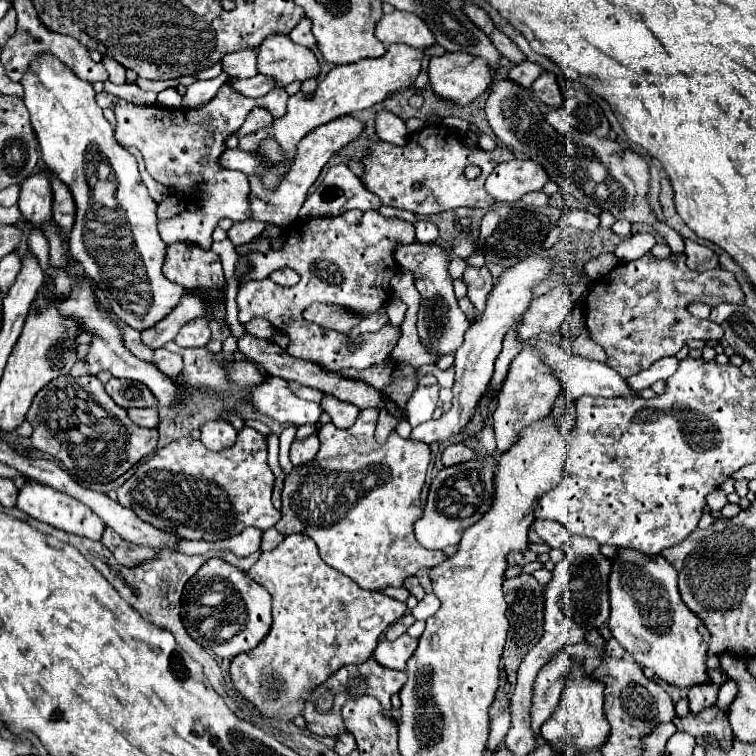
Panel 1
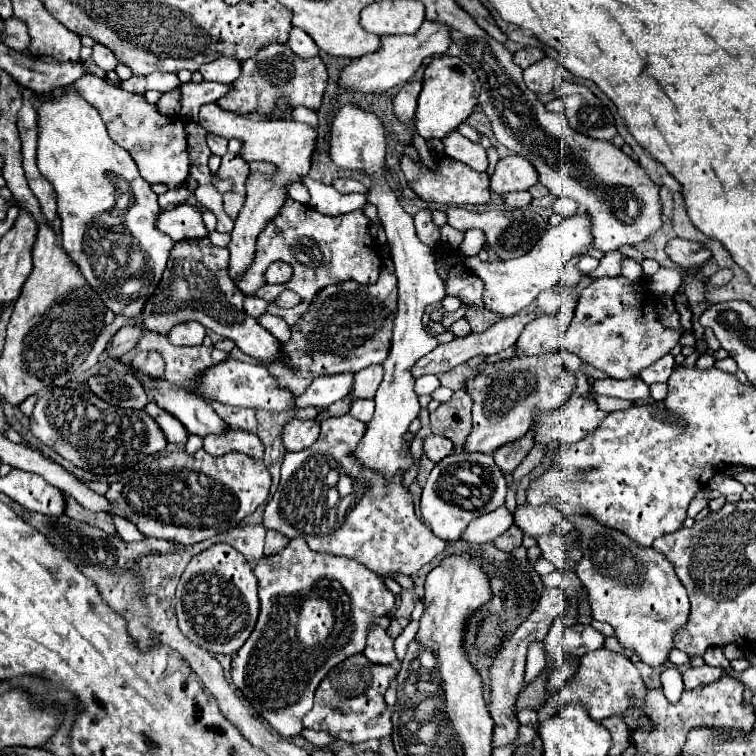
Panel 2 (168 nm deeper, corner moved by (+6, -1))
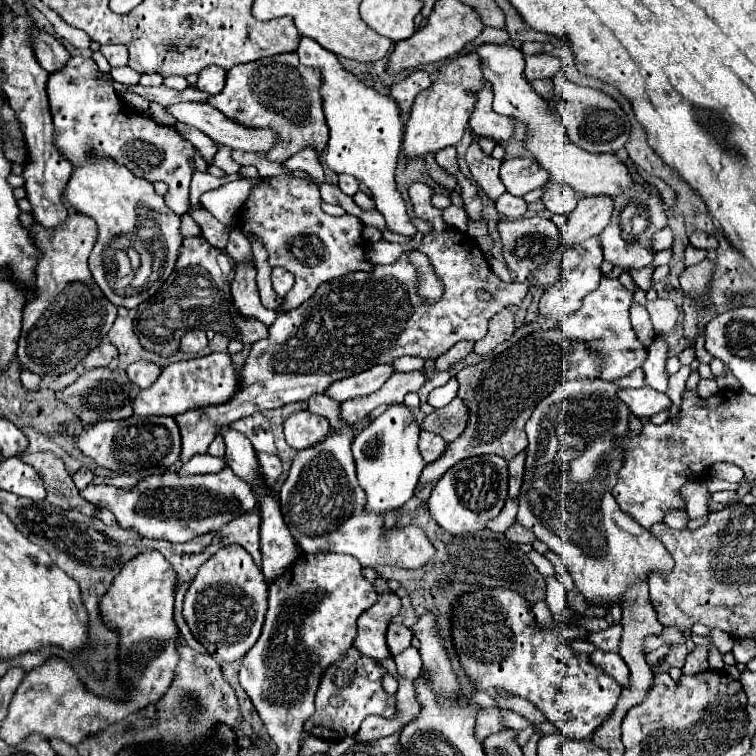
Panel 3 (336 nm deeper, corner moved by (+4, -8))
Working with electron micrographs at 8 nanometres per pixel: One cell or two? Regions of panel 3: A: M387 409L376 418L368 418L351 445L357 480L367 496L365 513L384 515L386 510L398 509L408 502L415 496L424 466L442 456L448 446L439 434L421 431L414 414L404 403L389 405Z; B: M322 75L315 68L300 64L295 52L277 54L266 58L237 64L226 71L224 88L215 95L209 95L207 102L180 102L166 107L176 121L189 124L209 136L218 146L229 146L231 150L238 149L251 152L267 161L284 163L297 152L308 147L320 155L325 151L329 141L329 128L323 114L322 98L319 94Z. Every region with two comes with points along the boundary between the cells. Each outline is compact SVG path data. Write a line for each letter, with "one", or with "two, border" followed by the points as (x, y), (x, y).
A: two, border (420, 430), (417, 448), (421, 458), (426, 463)
B: two, border (207, 103), (240, 125), (267, 127), (274, 134), (274, 140), (261, 155)

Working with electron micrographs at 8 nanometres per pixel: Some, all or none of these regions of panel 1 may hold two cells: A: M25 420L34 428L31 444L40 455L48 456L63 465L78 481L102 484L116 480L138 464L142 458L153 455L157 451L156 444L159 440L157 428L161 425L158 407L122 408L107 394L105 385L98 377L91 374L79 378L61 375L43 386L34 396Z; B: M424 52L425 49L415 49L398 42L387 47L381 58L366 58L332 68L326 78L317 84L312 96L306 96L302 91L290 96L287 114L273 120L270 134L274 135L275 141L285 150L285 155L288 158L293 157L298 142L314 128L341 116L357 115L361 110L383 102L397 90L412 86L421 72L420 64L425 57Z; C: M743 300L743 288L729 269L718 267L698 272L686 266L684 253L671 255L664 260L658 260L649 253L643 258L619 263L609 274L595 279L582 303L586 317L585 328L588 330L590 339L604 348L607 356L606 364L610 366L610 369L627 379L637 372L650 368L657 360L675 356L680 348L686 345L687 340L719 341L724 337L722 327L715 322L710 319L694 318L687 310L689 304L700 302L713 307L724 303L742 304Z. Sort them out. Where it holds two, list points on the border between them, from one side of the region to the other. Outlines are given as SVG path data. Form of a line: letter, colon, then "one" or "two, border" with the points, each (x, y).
A: two, border (126, 409), (125, 412), (132, 420), (140, 425), (156, 429)
B: one
C: one

